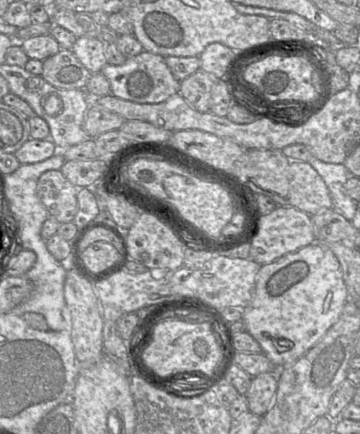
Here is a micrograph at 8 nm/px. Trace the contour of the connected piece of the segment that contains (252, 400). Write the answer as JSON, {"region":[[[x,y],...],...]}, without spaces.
{"region":[[[277,369],[252,377],[251,384],[245,394],[248,410],[262,417],[270,408],[277,390]]]}

